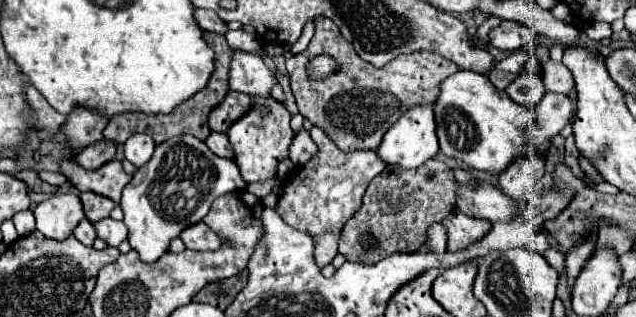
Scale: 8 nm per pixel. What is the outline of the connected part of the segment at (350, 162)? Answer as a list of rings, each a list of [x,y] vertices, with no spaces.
[[[312,128],[310,136],[316,142],[318,152],[304,166],[298,166],[290,174],[276,212],[286,224],[308,232],[314,238],[316,264],[326,266],[338,252],[338,238],[344,222],[360,208],[370,180],[380,174],[386,164],[376,156],[376,150],[356,150],[350,154],[338,150],[338,146],[320,128]]]

